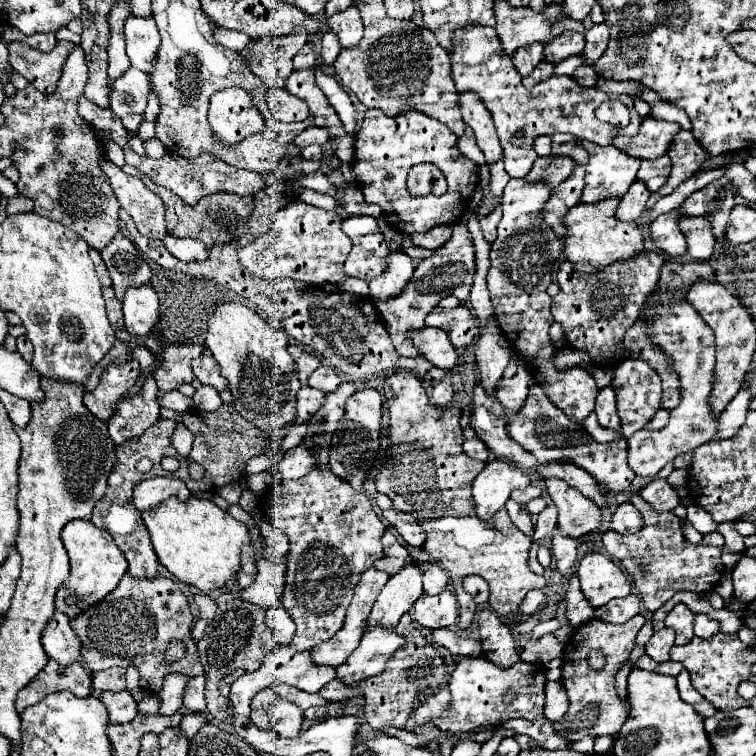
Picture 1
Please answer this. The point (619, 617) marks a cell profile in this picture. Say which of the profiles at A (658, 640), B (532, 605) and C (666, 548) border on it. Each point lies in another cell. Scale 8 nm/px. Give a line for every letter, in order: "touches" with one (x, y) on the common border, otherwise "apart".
A: apart
B: apart
C: touches (640, 599)

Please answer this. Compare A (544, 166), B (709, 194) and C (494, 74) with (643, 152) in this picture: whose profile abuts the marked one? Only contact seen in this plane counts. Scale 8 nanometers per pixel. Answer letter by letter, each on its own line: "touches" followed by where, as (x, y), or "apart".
A: apart
B: apart
C: touches (628, 136)

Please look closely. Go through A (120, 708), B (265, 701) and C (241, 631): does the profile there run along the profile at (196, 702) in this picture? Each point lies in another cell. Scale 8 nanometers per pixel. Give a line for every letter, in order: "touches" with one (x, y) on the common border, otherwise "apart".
A: apart
B: apart
C: touches (204, 694)

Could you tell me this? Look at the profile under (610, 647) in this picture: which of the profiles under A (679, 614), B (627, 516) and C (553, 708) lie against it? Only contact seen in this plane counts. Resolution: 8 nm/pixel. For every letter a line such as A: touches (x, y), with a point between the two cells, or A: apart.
A: apart
B: apart
C: touches (568, 699)

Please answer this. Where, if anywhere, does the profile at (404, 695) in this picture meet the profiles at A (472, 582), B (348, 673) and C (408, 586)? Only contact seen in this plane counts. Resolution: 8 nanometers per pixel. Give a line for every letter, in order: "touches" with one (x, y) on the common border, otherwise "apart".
A: apart
B: touches (390, 658)
C: touches (400, 618)

